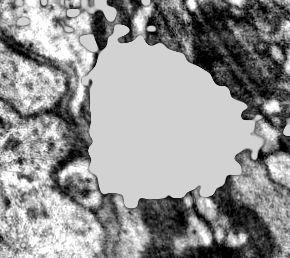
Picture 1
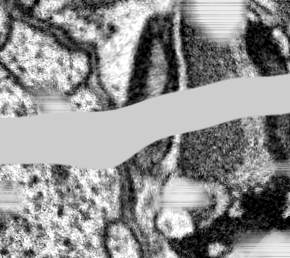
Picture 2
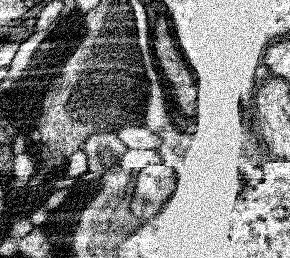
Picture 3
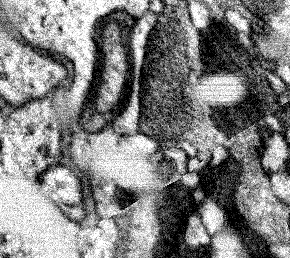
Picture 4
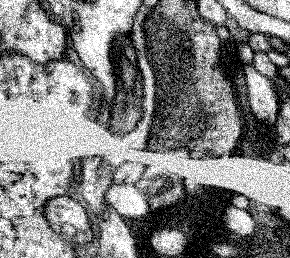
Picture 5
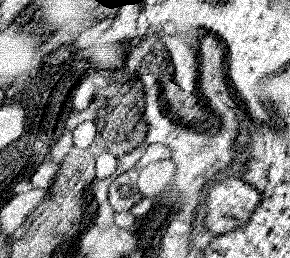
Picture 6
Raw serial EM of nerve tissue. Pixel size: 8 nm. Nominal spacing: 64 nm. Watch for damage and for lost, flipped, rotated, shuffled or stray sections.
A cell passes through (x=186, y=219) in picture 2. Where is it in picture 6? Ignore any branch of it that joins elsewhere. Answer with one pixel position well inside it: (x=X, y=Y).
(x=153, y=179)

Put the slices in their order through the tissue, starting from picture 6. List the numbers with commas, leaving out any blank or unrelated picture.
6, 1, 4, 3, 2, 5

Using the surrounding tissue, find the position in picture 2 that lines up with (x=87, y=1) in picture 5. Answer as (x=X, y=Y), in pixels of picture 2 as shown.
(x=121, y=2)

